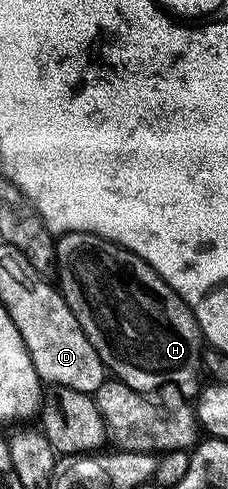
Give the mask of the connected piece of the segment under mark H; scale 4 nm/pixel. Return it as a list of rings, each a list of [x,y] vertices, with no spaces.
[[[66,232],[56,241],[56,273],[55,280],[59,285],[59,291],[63,299],[67,302],[67,306],[75,314],[75,318],[79,322],[79,326],[87,334],[87,338],[91,342],[91,346],[95,346],[95,350],[99,354],[99,358],[105,363],[106,369],[122,384],[131,386],[131,390],[136,392],[145,392],[145,380],[150,380],[153,386],[169,385],[179,389],[187,398],[193,398],[200,393],[203,387],[201,374],[203,375],[203,337],[201,328],[197,324],[197,319],[193,316],[192,309],[188,308],[183,302],[183,298],[179,298],[179,294],[175,294],[175,290],[171,290],[171,286],[167,286],[167,282],[163,282],[163,278],[159,278],[159,274],[147,262],[143,262],[143,258],[139,258],[131,250],[120,248],[112,240],[105,240],[101,236],[97,236],[94,232]]]

